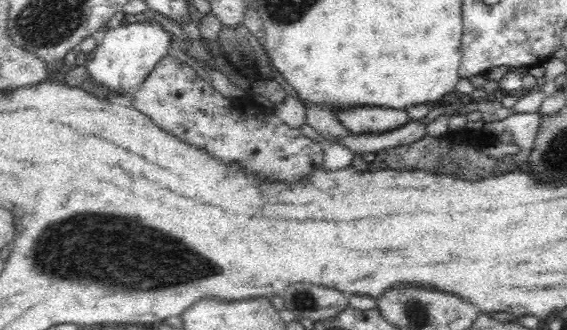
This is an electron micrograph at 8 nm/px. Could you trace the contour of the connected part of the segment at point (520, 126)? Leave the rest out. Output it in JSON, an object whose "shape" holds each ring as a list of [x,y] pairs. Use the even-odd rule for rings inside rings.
{"shape":[[[539,112],[513,113],[501,122],[485,123],[482,130],[490,138],[497,137],[503,132],[509,132],[513,137],[513,143],[522,151],[534,146],[539,124]]]}

